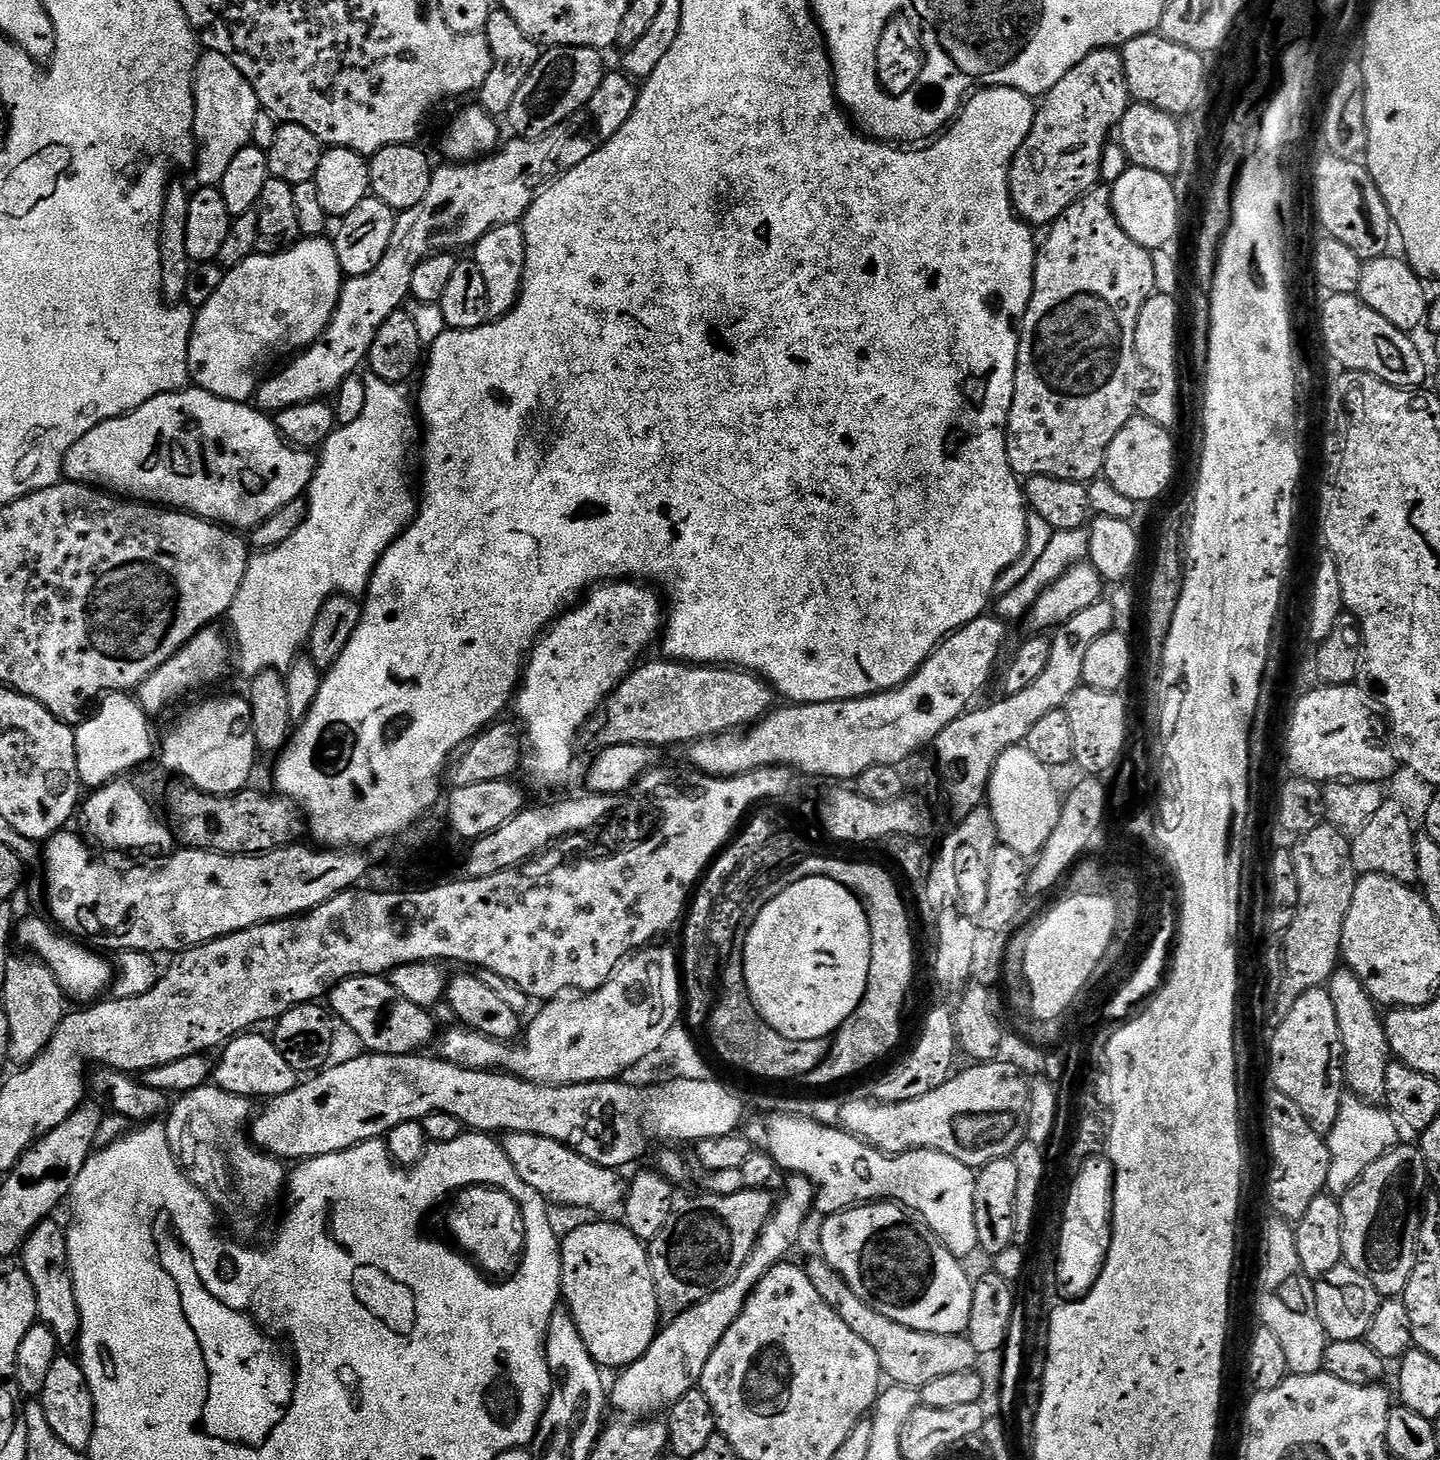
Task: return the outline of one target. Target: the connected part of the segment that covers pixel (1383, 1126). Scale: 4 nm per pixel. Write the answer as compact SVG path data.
M1344 1095L1338 1110L1338 1118L1326 1134L1330 1150L1330 1178L1327 1191L1337 1198L1343 1198L1370 1165L1378 1162L1378 1158L1382 1158L1386 1152L1392 1151L1401 1143L1399 1131L1401 1132L1401 1129L1391 1111L1369 1104L1359 1096Z

